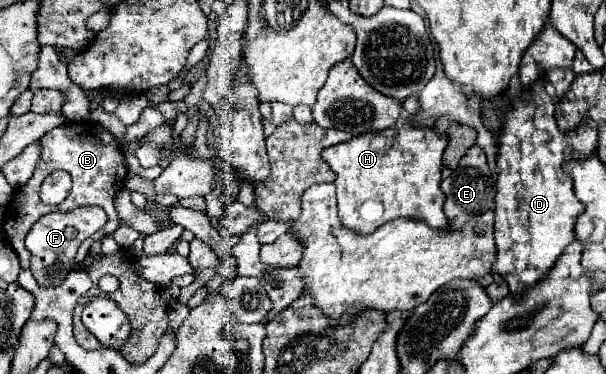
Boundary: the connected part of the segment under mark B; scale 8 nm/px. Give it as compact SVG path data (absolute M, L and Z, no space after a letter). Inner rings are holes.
M82 121L82 123L64 123L64 125L76 125L80 127L80 137L42 137L40 145L42 145L42 153L40 153L40 161L36 163L34 175L32 179L20 187L20 211L16 211L16 217L20 217L20 241L16 241L16 253L20 257L20 267L28 269L30 267L30 253L24 247L24 237L28 235L28 231L32 229L32 225L50 211L60 211L60 209L76 209L80 205L102 205L106 215L108 215L108 223L94 233L88 241L84 241L84 245L80 245L78 253L76 253L76 263L82 263L84 257L88 255L88 249L94 241L102 239L108 233L114 233L118 229L118 213L114 209L114 197L116 193L124 187L124 179L128 177L128 169L126 169L126 157L122 153L122 147L118 143L118 139L102 129L100 137L88 137L88 125L92 125L90 121ZM56 169L64 169L72 175L72 189L68 193L68 197L60 203L60 205L46 205L40 201L40 185L42 181L48 177L48 173L56 171Z

